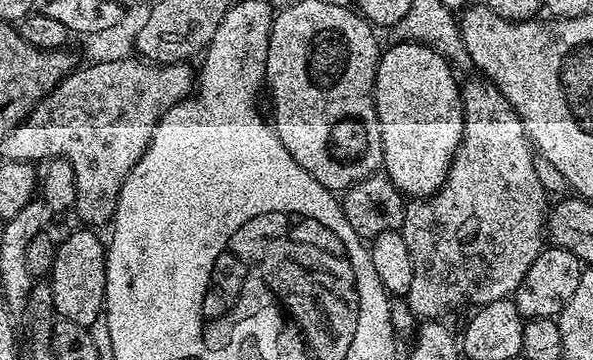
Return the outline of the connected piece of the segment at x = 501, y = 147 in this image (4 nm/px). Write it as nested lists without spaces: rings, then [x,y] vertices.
[[[488,80],[480,81],[464,83],[461,92],[461,107],[465,110],[463,136],[453,157],[453,163],[449,165],[449,175],[445,178],[445,183],[441,185],[436,194],[430,194],[424,200],[410,201],[405,207],[400,232],[403,240],[407,240],[407,248],[411,251],[411,265],[415,268],[414,276],[411,279],[411,292],[407,296],[407,301],[413,313],[421,320],[433,320],[438,316],[445,316],[441,314],[447,313],[448,310],[457,310],[460,306],[476,308],[491,304],[500,298],[512,296],[519,288],[523,276],[527,276],[527,268],[531,268],[531,264],[535,264],[535,256],[539,256],[547,238],[547,211],[550,209],[551,202],[543,184],[539,184],[539,176],[535,173],[535,160],[533,159],[535,147],[530,142],[529,134],[525,131],[525,126],[519,120],[519,116],[513,111],[513,105],[502,96],[499,88],[495,88]]]

